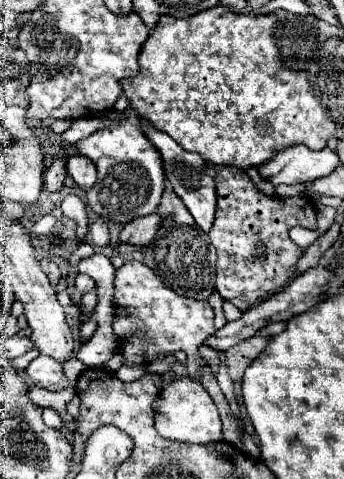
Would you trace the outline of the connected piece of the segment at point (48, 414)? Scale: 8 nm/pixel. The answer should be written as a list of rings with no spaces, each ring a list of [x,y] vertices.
[[[44,407],[44,409],[42,409],[42,415],[44,415],[46,425],[50,425],[50,427],[54,427],[54,429],[60,429],[60,427],[63,426],[62,419],[60,419],[60,415],[58,415],[58,411],[54,411],[52,407]]]

